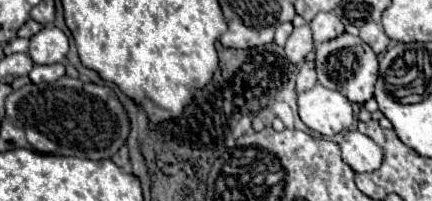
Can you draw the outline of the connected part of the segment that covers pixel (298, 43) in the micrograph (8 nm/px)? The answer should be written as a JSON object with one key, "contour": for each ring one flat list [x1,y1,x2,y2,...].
{"contour":[[305,24,305,26,293,30,293,34,289,36,289,40,285,44,285,54,287,54,289,62,301,64,313,48,315,48,315,42,311,36,311,28]]}

